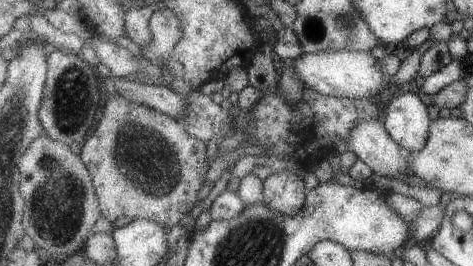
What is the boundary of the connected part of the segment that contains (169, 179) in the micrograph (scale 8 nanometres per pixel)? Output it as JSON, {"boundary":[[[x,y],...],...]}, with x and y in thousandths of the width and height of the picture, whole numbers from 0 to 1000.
{"boundary":[[[237,342],[209,470],[182,519],[169,571],[171,598],[195,650],[216,805],[235,842],[266,812],[279,831],[326,820],[357,857],[376,842],[393,805],[412,805],[419,722],[444,647],[436,579],[436,534],[402,504],[374,447],[307,391],[279,383],[245,342]]]}

